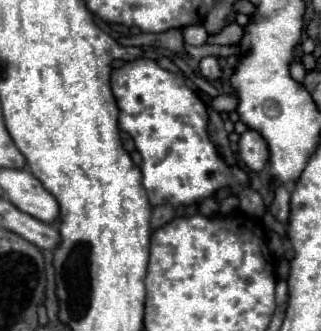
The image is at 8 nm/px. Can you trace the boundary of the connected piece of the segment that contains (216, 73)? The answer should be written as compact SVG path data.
M206 56L200 60L200 74L206 78L206 80L216 80L220 78L222 70L218 66L218 60L214 56Z

